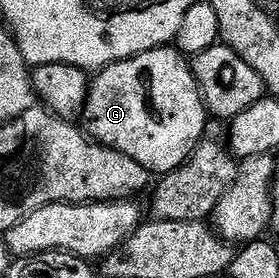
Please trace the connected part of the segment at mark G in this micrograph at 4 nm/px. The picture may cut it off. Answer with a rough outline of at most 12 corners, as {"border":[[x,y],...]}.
{"border":[[165,46],[97,71],[82,128],[149,174],[186,163],[209,119]]}

